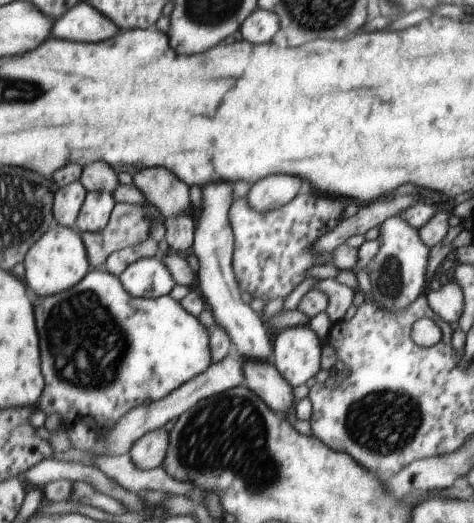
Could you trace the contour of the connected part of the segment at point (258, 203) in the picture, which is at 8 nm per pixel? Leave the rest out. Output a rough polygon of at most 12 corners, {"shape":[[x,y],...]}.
{"shape":[[265,176],[246,200],[257,212],[271,212],[295,198],[301,180]]}

